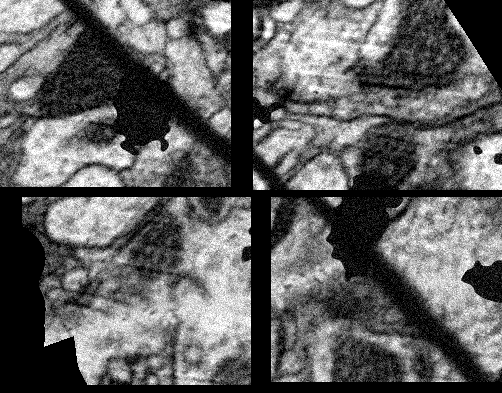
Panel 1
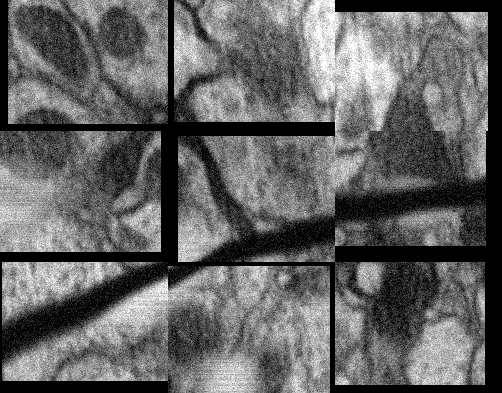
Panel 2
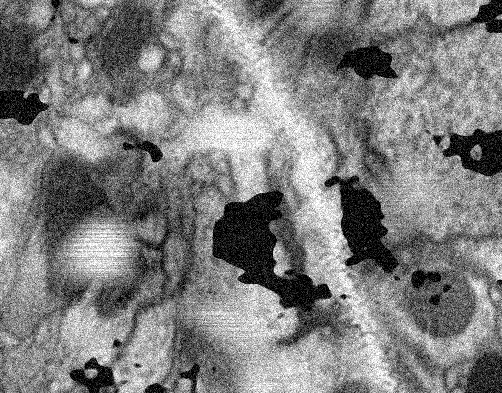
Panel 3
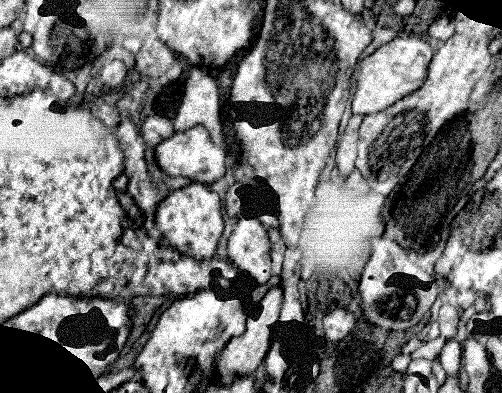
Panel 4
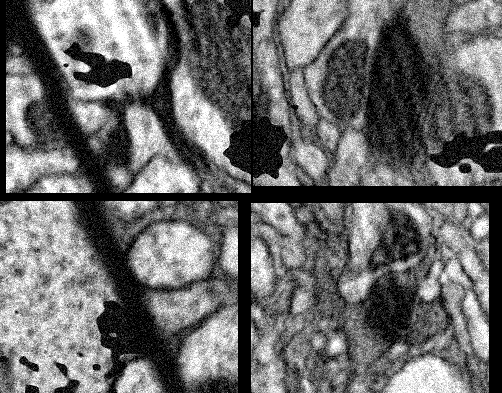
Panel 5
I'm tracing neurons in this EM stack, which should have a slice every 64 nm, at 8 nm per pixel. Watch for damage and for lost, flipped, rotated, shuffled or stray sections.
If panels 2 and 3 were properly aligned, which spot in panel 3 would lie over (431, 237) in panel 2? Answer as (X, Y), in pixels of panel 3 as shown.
(81, 72)

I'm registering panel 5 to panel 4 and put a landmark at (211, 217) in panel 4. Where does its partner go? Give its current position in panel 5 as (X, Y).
(191, 243)

